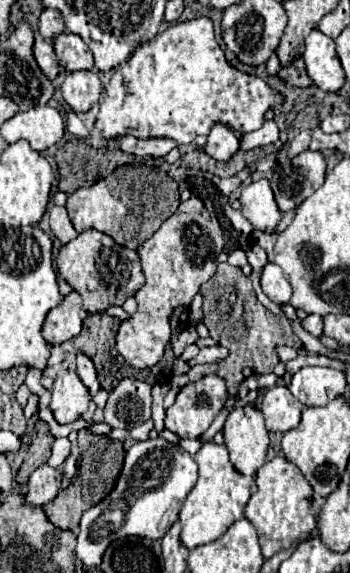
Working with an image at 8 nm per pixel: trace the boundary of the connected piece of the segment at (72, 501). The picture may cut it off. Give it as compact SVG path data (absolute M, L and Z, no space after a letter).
M89 430L77 432L77 444L80 458L76 473L79 474L71 478L71 484L65 490L59 490L59 494L45 504L45 514L49 516L49 520L63 530L77 530L83 513L93 504L99 504L99 500L103 500L111 492L115 480L119 478L125 454L123 444L119 440L111 440L107 436L95 436Z

